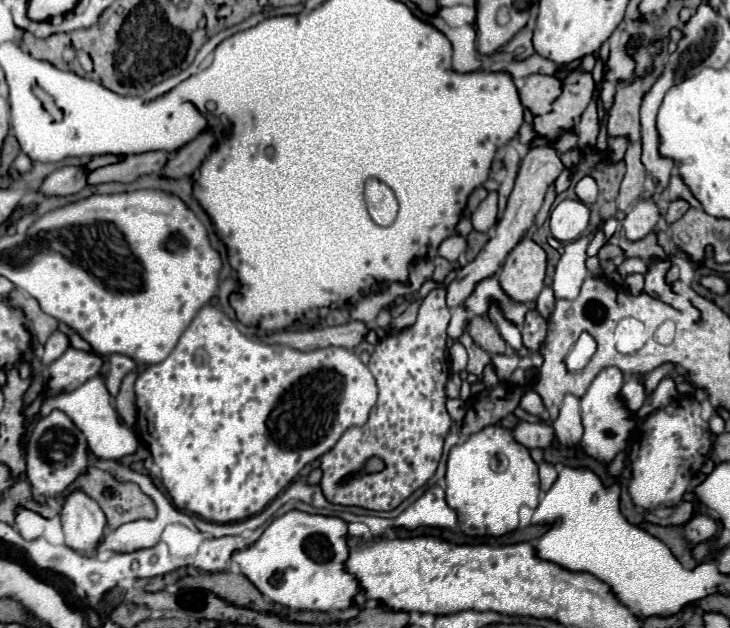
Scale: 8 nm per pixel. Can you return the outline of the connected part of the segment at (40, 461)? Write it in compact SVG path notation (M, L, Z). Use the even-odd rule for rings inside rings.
M52 410L52 414L40 418L28 436L28 456L26 456L26 466L28 466L26 476L34 492L52 498L62 490L66 490L72 484L72 480L86 470L86 460L88 460L86 448L88 446L84 434L62 410Z

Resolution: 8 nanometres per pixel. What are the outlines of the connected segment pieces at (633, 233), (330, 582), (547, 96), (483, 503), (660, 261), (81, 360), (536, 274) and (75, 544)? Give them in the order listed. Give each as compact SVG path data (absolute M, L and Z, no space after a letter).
M652 198L638 200L632 206L632 210L626 214L626 218L622 220L622 228L624 228L626 238L628 240L644 238L648 232L652 232L656 228L660 218L662 218L660 208L656 206L656 202Z
M290 510L284 516L272 520L272 524L264 530L264 534L248 548L236 550L232 560L240 566L242 574L272 602L296 608L296 610L344 610L350 608L352 596L360 590L358 582L352 574L344 570L344 562L348 558L346 546L348 528L342 518L336 516L320 516L320 514L306 514L300 510Z
M530 74L526 86L520 90L520 100L532 114L544 114L560 96L560 86L562 84L556 76Z
M488 426L488 428L482 428L478 434L472 434L472 436L466 436L462 438L448 454L448 462L446 462L446 502L452 510L456 510L458 514L458 524L462 528L464 534L468 536L476 536L478 532L480 534L490 534L490 536L502 536L506 532L512 532L516 530L518 526L518 512L522 506L530 506L530 508L536 508L538 506L538 498L540 498L540 478L538 478L538 464L530 458L530 450L526 446L522 446L520 442L516 442L516 438L512 436L510 430L502 428L502 426Z
M652 258L652 262L648 264L648 272L646 272L646 286L644 292L648 292L650 296L660 298L662 302L670 304L672 308L680 310L680 312L688 312L690 310L690 322L700 320L700 310L692 306L692 302L680 294L676 294L672 290L672 286L666 282L666 274L670 270L670 260L664 258Z
M68 348L56 362L50 364L50 390L60 392L60 390L74 390L86 380L94 378L100 374L104 360L98 354Z
M524 236L506 256L498 274L500 286L518 302L532 302L544 288L546 252L532 238Z
M80 490L70 492L64 500L60 516L66 546L78 552L90 552L98 546L104 534L106 516L90 496L84 496Z

